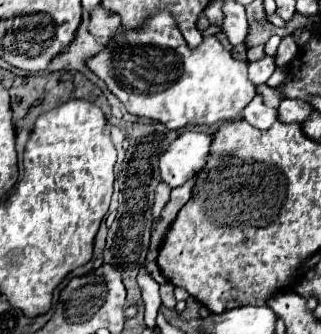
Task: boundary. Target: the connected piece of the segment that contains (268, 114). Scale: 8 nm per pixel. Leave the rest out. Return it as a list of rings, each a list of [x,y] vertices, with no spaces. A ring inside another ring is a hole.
[[[256,95],[242,111],[242,117],[258,129],[270,129],[270,125],[274,125],[274,121],[278,121],[278,111],[266,107],[262,101],[262,95]]]

